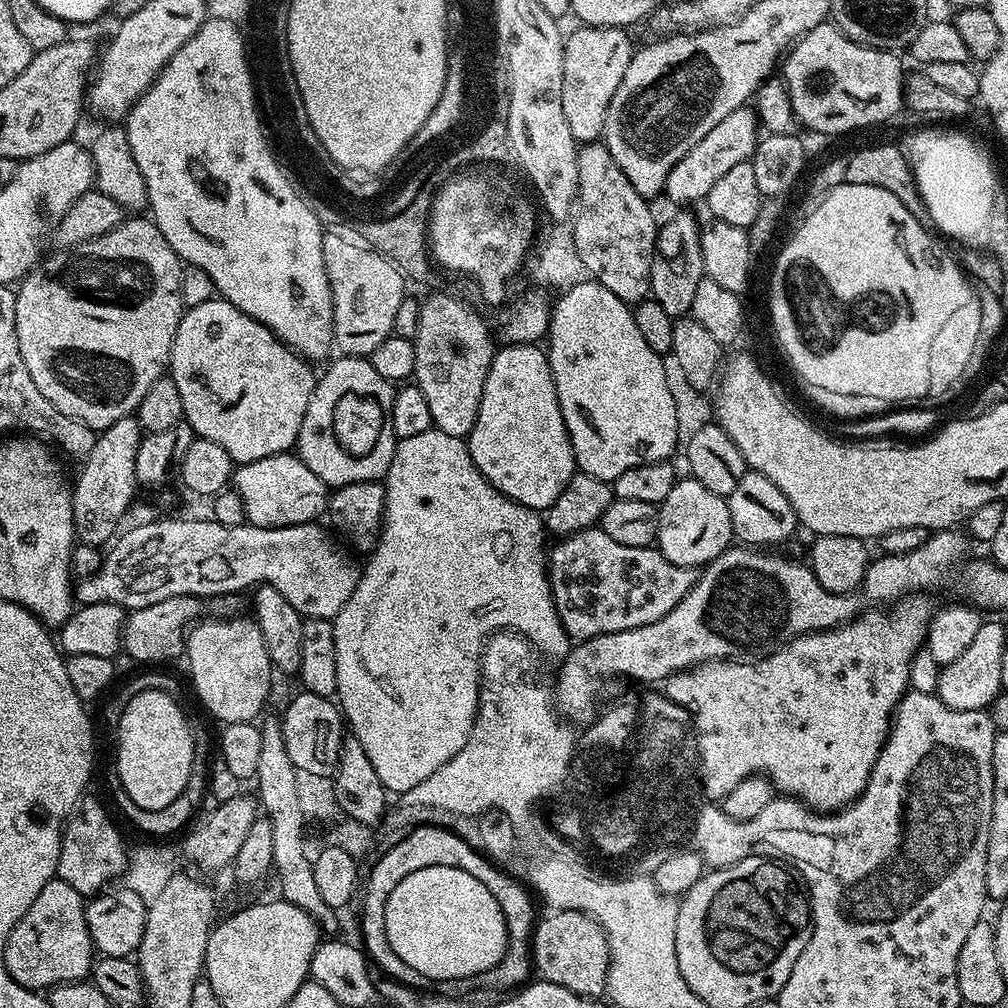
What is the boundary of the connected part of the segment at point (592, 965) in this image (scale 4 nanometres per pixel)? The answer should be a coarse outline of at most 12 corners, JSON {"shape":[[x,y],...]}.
{"shape":[[587,912],[547,913],[530,960],[579,996],[608,986],[604,928]]}

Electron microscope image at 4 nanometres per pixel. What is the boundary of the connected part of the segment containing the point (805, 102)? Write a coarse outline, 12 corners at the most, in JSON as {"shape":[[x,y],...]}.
{"shape":[[825,22],[782,60],[797,121],[840,136],[905,107],[895,51]]}

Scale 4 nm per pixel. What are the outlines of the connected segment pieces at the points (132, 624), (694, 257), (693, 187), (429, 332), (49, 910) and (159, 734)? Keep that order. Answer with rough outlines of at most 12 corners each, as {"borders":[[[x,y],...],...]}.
{"borders":[[[201,597],[131,609],[122,652],[142,666],[185,655]],[[691,211],[659,225],[650,296],[674,318],[705,279]],[[751,107],[726,114],[682,162],[664,192],[703,201],[749,162],[762,129]],[[443,290],[416,320],[414,383],[432,427],[467,438],[494,347]],[[42,886],[2,959],[23,988],[89,979],[85,897]],[[147,689],[115,721],[122,786],[142,810],[184,792],[194,735]]]}

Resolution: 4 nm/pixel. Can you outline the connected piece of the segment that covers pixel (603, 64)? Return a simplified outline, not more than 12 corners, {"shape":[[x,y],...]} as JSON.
{"shape":[[576,26],[562,110],[580,144],[604,135],[634,43],[624,28]]}

